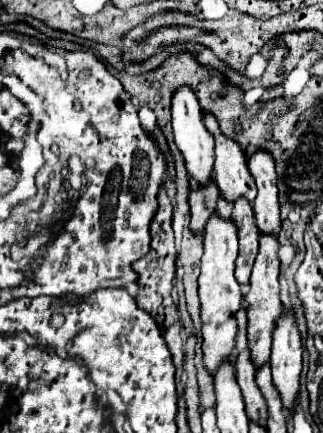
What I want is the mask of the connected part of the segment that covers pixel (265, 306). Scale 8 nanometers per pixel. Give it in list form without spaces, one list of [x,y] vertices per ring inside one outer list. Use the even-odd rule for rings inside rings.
[[[260,235],[260,251],[250,275],[250,287],[248,293],[244,295],[246,301],[246,337],[248,337],[248,349],[250,349],[250,359],[254,363],[254,369],[258,371],[264,363],[268,363],[270,355],[270,345],[272,345],[272,331],[276,325],[276,319],[282,315],[282,303],[280,303],[280,283],[278,283],[278,239],[274,235]]]

